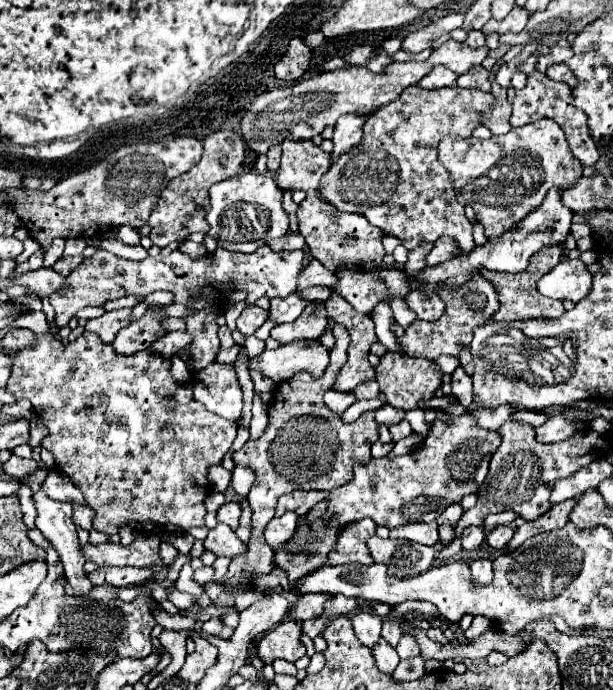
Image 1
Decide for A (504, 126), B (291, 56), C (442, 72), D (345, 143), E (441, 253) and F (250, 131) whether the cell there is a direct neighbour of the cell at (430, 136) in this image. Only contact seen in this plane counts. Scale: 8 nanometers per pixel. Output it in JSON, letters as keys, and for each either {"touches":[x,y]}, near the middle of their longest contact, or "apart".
{"A":{"touches":[491,108]},"B":"apart","C":{"touches":[436,87]},"D":{"touches":[353,146]},"E":{"touches":[449,237]},"F":{"touches":[391,100]}}

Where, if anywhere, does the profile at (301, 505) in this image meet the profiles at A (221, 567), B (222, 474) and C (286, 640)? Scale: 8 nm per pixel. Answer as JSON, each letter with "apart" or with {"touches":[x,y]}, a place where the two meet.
{"A":"apart","B":"apart","C":"apart"}

